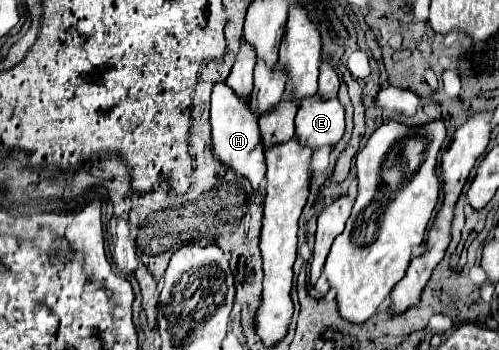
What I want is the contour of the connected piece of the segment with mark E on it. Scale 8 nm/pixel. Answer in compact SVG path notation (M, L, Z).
M310 97L310 99L304 99L300 103L300 109L296 113L296 119L294 119L294 139L300 143L300 145L308 145L310 149L320 149L324 145L328 147L334 147L342 133L344 133L344 107L340 105L338 99L330 99L330 101L322 101L318 97Z

